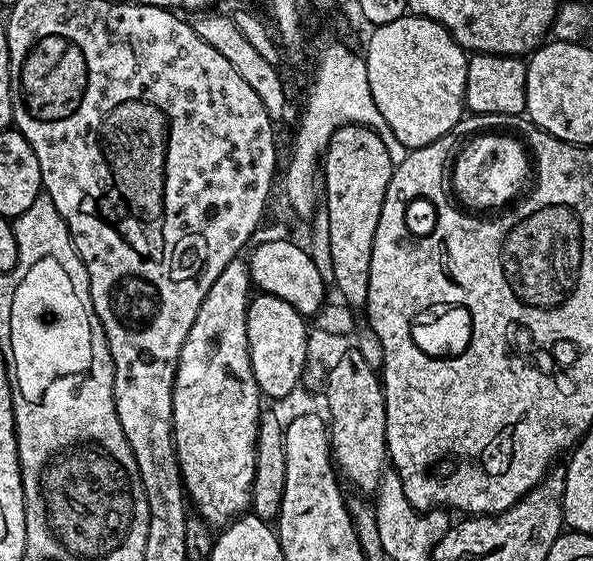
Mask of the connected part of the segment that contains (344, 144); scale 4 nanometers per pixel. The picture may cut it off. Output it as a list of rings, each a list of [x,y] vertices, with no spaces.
[[[344,125],[336,129],[329,140],[329,147],[323,158],[323,211],[331,227],[331,259],[333,260],[332,284],[341,292],[340,300],[350,307],[364,306],[369,290],[371,271],[371,247],[375,239],[375,223],[379,223],[379,211],[383,207],[383,195],[387,195],[387,183],[394,171],[394,163],[389,158],[389,146],[377,134],[376,129],[367,125]]]

